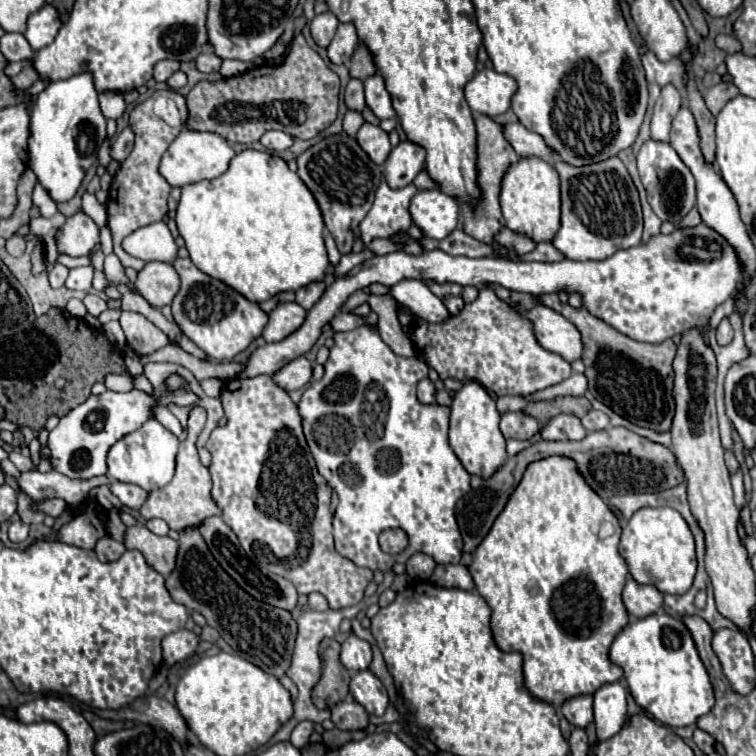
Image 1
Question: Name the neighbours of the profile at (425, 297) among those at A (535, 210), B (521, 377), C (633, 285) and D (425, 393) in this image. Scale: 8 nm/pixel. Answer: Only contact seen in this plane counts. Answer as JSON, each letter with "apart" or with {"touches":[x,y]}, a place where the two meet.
{"A":"apart","B":{"touches":[421,317]},"C":{"touches":[407,278]},"D":"apart"}

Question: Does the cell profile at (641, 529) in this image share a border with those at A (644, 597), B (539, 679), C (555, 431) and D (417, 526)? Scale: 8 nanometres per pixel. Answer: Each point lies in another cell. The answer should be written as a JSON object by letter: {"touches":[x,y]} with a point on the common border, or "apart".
{"A":{"touches":[647,584]},"B":{"touches":[620,552]},"C":"apart","D":"apart"}

